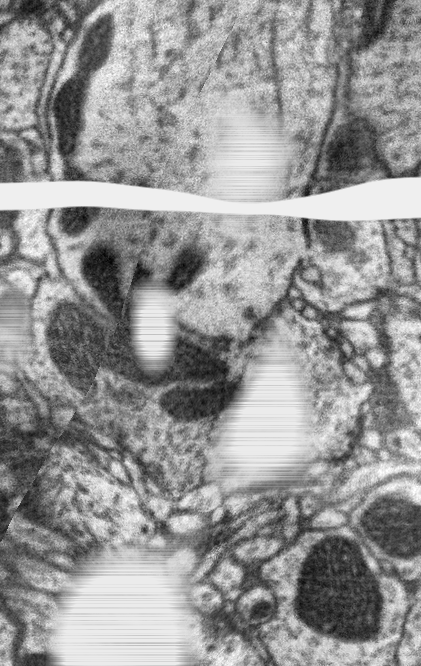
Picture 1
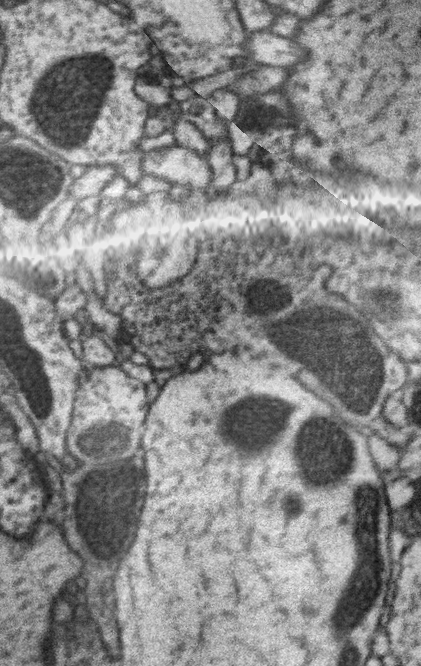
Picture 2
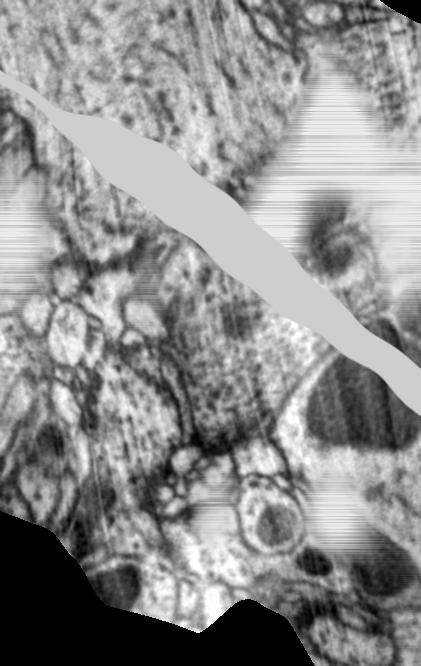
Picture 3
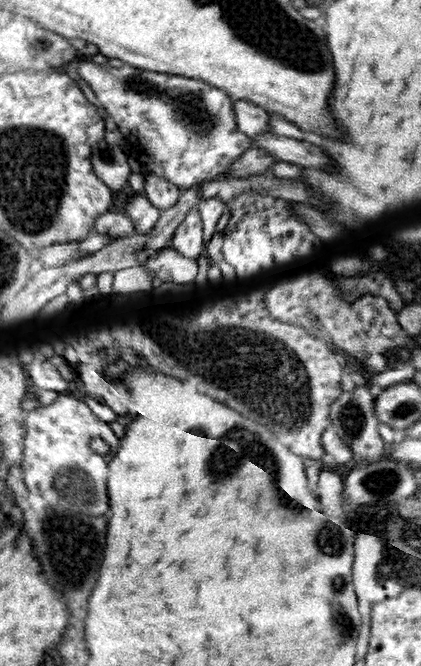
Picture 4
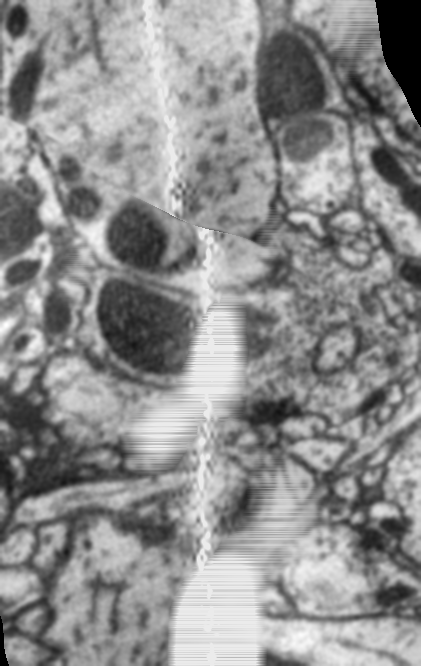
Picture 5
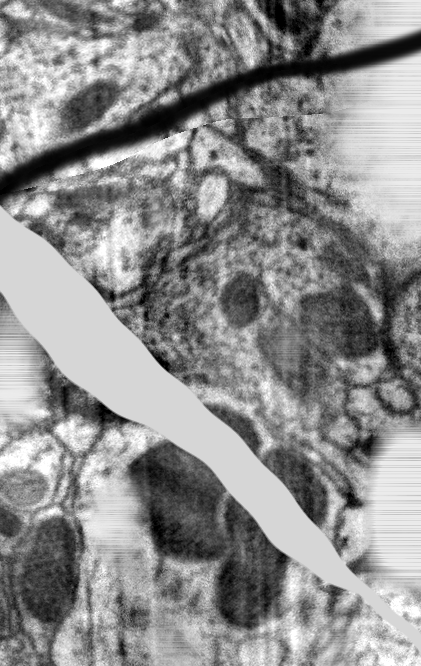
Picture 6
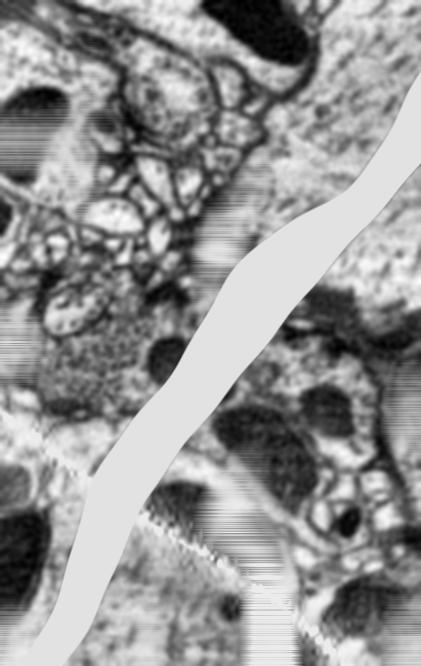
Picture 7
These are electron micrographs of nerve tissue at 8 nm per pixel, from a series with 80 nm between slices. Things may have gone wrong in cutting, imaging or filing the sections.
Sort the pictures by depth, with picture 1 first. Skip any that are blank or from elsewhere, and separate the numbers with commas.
1, 4, 5, 2, 7, 6, 3

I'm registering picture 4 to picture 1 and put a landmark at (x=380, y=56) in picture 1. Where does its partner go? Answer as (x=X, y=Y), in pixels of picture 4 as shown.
(x=48, y=647)

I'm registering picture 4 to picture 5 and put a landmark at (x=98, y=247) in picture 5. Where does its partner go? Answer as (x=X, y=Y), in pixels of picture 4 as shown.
(x=294, y=477)

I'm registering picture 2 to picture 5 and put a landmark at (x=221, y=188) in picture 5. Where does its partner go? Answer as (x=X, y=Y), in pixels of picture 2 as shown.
(x=204, y=422)

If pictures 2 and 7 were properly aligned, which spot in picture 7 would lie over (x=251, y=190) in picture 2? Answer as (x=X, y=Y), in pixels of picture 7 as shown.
(x=185, y=244)

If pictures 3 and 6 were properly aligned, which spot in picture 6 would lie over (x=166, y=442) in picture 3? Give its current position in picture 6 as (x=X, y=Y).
(x=103, y=286)

